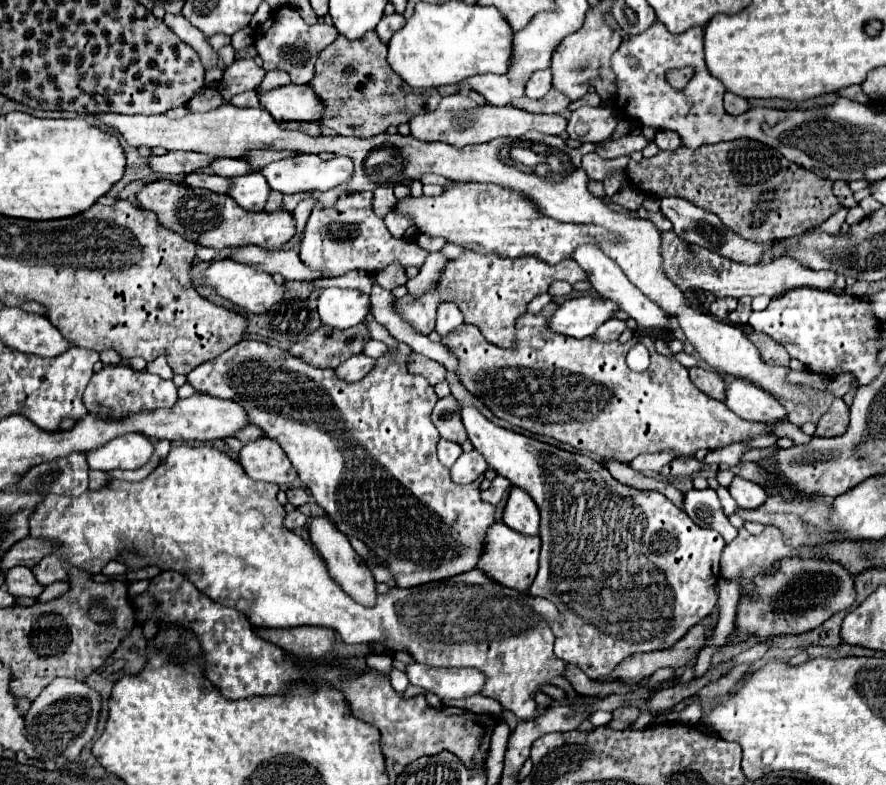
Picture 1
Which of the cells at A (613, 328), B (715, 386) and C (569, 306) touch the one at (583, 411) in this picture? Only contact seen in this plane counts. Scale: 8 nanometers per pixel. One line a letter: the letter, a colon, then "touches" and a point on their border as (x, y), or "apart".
A: touches (602, 341)
B: touches (700, 389)
C: touches (561, 333)

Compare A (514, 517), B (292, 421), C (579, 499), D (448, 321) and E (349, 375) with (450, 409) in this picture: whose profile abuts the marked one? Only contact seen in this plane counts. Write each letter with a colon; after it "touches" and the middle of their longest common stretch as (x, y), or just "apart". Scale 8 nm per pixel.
A: apart
B: touches (432, 421)
C: touches (462, 421)
D: apart
E: apart

